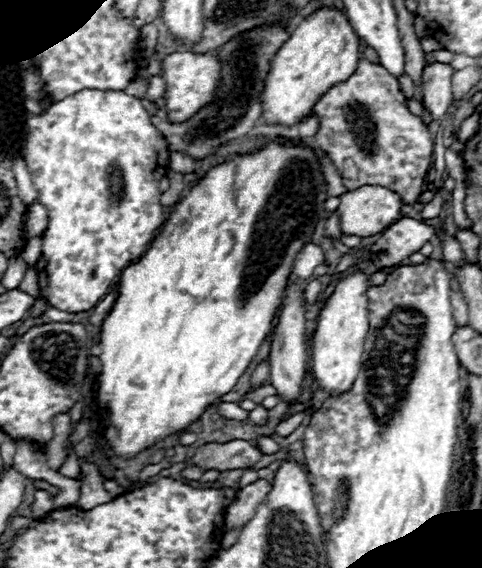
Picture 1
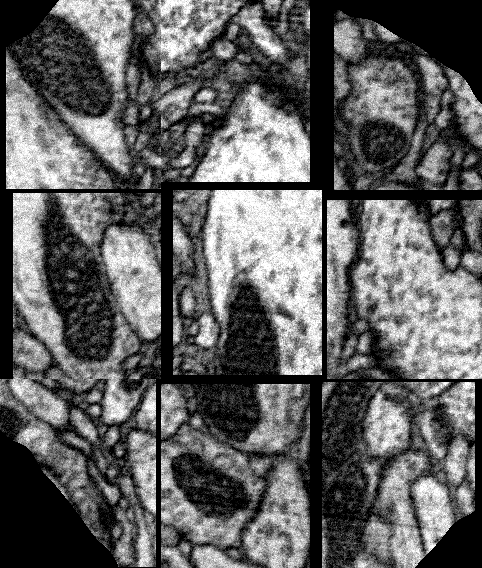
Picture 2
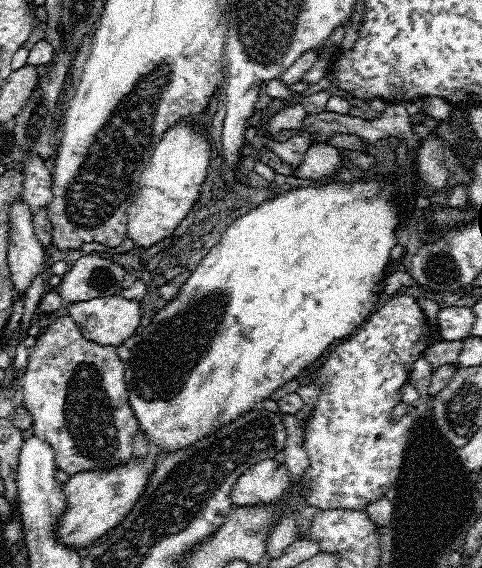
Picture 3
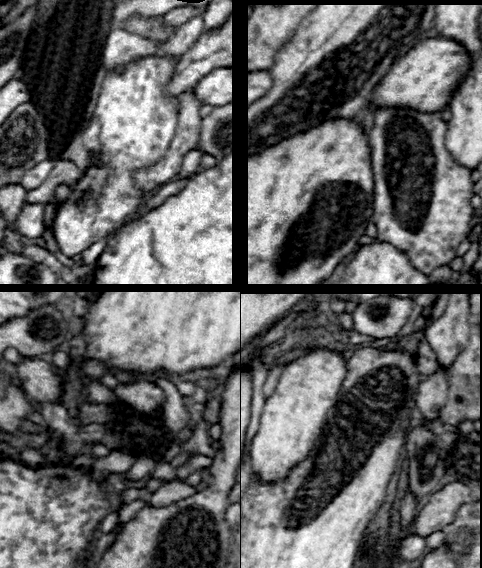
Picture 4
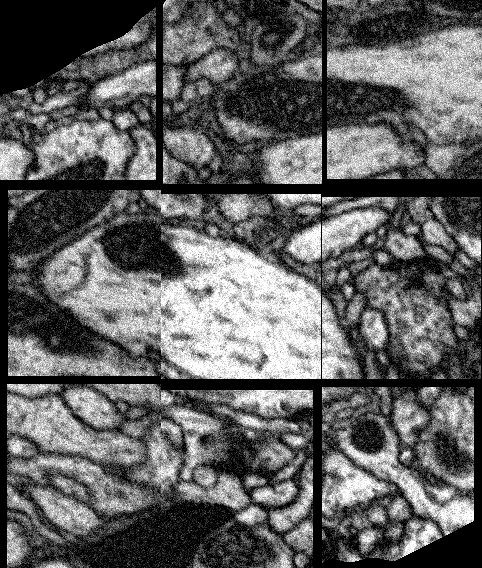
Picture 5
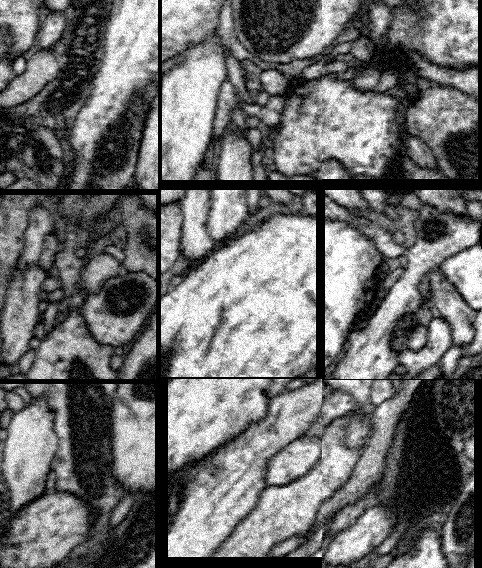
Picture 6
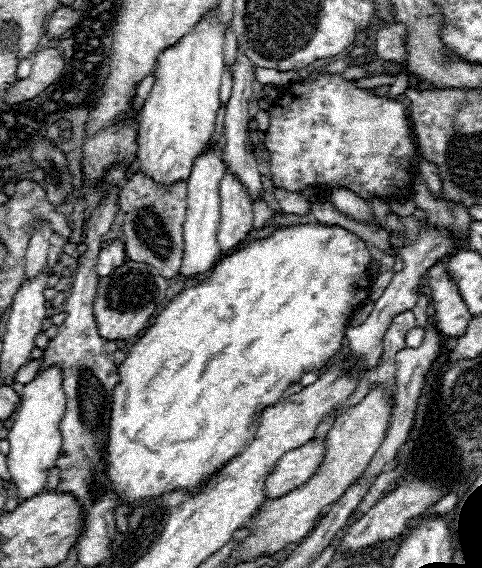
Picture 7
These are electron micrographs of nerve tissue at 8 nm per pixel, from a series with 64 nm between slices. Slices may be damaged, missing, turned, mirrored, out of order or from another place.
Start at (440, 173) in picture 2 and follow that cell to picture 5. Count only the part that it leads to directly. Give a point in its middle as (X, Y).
(282, 495)

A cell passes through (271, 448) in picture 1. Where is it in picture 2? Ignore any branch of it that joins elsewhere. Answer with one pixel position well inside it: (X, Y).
(152, 159)

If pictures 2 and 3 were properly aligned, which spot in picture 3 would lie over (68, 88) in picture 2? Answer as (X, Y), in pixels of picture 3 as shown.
(251, 20)

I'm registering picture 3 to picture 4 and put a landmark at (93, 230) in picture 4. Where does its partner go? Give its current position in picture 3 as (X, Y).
(384, 324)

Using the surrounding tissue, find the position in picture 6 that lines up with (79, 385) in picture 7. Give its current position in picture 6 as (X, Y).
(73, 390)

